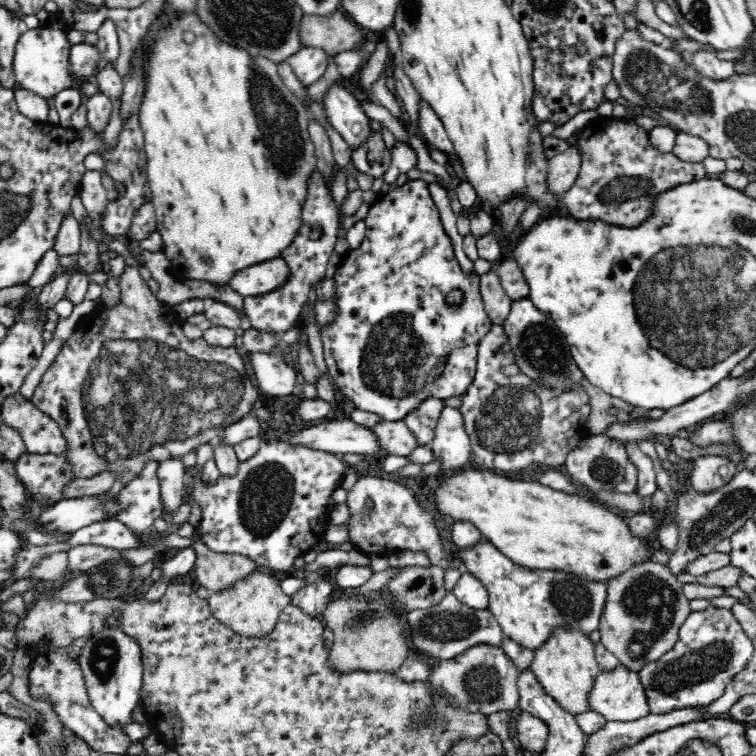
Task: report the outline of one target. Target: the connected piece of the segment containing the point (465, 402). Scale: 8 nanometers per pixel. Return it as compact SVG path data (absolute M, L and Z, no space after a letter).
M493 324L490 332L480 339L475 377L462 395L462 404L458 409L462 413L471 444L472 466L482 471L524 472L540 467L560 470L568 453L578 448L586 436L591 435L588 430L590 398L584 387L580 385L579 389L569 391L548 389L522 373L501 324Z

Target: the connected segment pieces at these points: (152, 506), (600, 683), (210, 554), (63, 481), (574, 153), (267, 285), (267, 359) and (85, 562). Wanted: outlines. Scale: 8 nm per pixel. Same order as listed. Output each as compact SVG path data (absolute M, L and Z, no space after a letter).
M148 461L139 477L127 482L117 494L121 511L115 519L123 522L140 539L150 538L156 533L154 522L163 513L157 466L156 461Z
M622 665L596 676L588 703L607 721L630 722L651 714L639 673Z
M194 541L191 547L197 556L194 568L196 585L210 592L227 589L238 579L262 569L244 555L214 552L199 541Z
M26 451L14 463L19 484L33 500L64 499L62 490L76 478L64 455L38 455Z
M575 145L547 161L546 187L552 195L561 196L562 192L566 193L578 178L581 154Z
M282 258L266 260L234 274L229 285L243 297L266 294L278 288L290 276L290 269Z
M249 352L248 360L264 393L270 397L292 394L292 389L297 384L296 372L283 361L281 355Z
M78 545L67 552L72 571L88 572L90 568L108 561L128 561L120 556L118 550L98 545Z

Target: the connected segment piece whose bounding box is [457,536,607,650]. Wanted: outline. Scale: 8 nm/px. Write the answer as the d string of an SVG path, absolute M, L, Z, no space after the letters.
M484 536L471 547L460 547L457 555L468 572L487 588L489 611L496 617L503 634L516 643L534 650L558 627L574 627L588 636L599 628L606 602L606 582L592 582L562 571L521 567Z

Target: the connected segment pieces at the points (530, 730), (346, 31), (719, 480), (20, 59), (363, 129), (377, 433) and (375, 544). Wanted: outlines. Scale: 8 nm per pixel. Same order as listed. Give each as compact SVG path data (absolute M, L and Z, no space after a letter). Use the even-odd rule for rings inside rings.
M523 711L513 721L512 729L516 732L518 742L525 747L529 753L534 755L540 754L546 747L550 730L542 719Z
M340 11L325 16L303 14L299 37L302 47L324 49L328 55L350 51L357 42L365 41L359 25Z
M704 455L691 462L694 464L694 469L689 479L692 487L700 493L724 486L736 473L735 463L724 455Z
M57 13L47 25L23 31L18 37L13 56L15 82L42 98L54 97L62 90L73 88L77 76L73 76L70 70L69 55L73 44L67 39L69 30L70 27L62 22Z
M340 83L328 84L322 104L329 122L348 145L359 147L369 137L373 121L366 116L358 98Z
M382 420L373 426L371 431L383 454L407 457L417 447L414 433L402 420L396 422Z
M358 477L350 490L346 490L346 503L349 507L349 542L354 549L368 554L387 557L395 550L411 550L425 552L432 564L440 565L444 571L448 570L448 558L442 545L436 520L428 508L420 506L414 493L408 487L396 481L381 477ZM366 499L372 499L372 506L368 506Z

